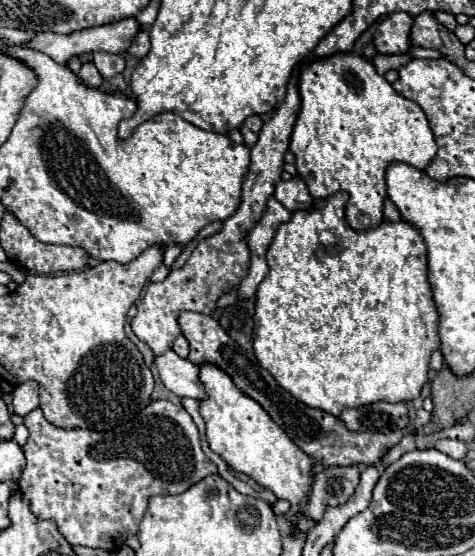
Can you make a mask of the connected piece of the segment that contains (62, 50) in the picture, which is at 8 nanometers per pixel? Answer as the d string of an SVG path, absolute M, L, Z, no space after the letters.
M127 17L121 21L113 21L107 25L99 25L99 27L91 27L91 29L83 29L83 31L75 31L71 35L57 35L57 33L37 33L37 37L27 43L29 47L47 53L51 59L55 59L57 63L67 63L69 57L73 55L81 55L81 53L89 53L89 51L107 51L107 53L125 53L133 39L137 37L137 33L141 31L141 23L135 17Z

